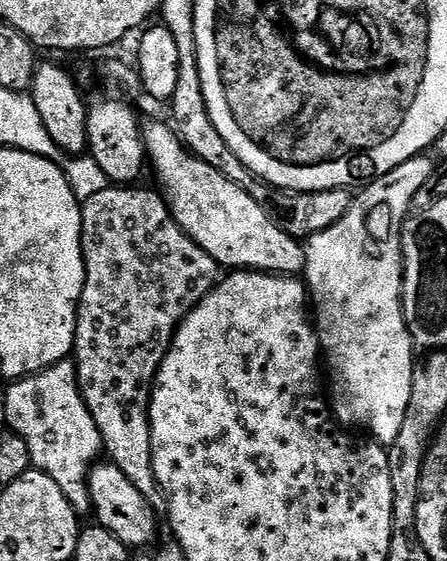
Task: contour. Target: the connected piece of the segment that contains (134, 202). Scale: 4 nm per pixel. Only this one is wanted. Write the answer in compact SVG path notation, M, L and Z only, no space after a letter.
M111 185L107 189L103 189L103 193L95 193L95 197L81 203L81 248L85 254L85 284L77 306L77 332L73 342L73 355L77 364L77 384L87 409L91 409L91 417L95 417L95 423L99 425L104 454L116 467L123 469L127 481L131 481L135 485L135 489L139 489L139 493L143 493L143 497L153 506L153 510L161 513L166 510L167 504L165 492L162 491L153 468L149 398L153 396L157 370L161 367L161 362L165 360L165 354L169 352L173 338L177 336L178 327L185 320L185 316L200 303L203 296L217 286L219 264L177 224L175 217L169 212L169 204L166 203L164 194L158 193L156 190L154 190L155 192L136 191L137 189L133 185Z

